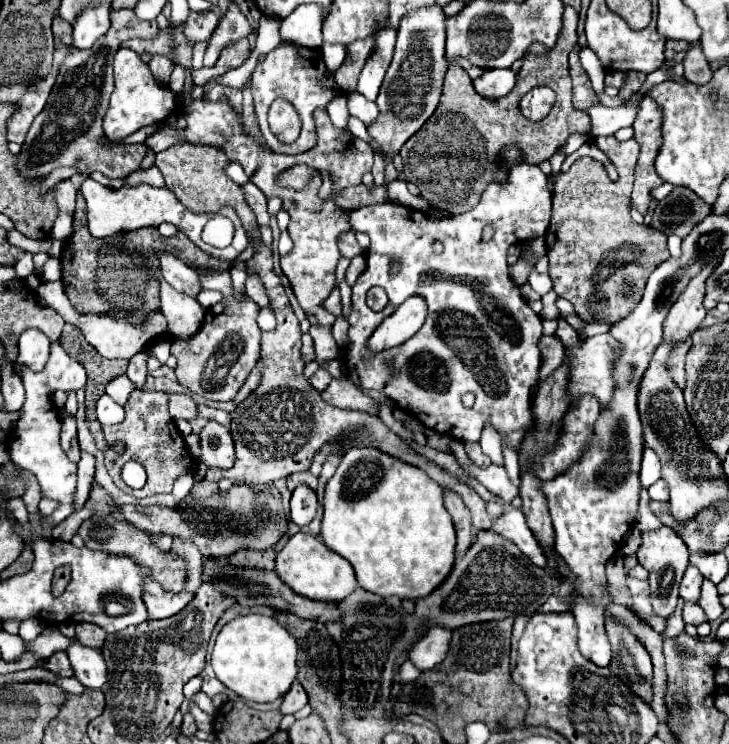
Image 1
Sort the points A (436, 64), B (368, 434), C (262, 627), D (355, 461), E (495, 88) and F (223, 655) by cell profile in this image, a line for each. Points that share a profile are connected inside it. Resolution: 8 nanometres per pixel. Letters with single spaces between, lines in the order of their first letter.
A
B
C F
D
E

